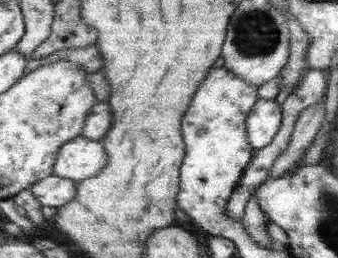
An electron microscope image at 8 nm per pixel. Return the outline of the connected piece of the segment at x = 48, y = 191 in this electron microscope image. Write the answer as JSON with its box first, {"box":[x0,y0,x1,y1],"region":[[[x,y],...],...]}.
{"box":[33,174,79,209],"region":[[[55,174],[45,180],[39,180],[33,188],[33,193],[41,204],[59,209],[77,198],[79,183],[75,179]]]}

